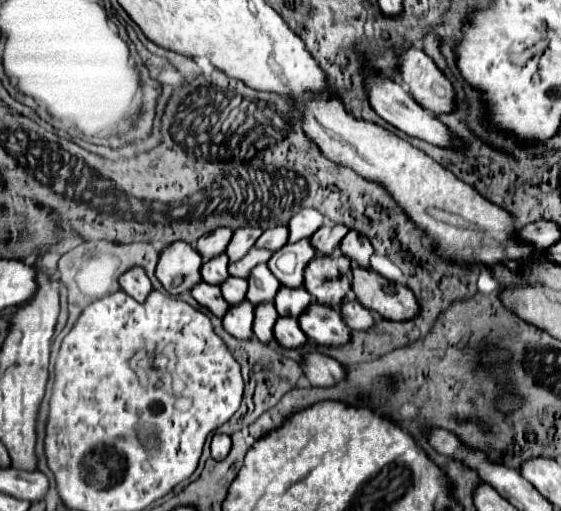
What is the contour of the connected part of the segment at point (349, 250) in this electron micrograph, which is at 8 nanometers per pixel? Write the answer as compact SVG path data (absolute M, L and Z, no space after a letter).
M350 229L350 231L346 233L346 237L344 237L344 241L340 241L340 249L342 249L342 253L344 253L350 261L354 261L356 265L360 265L360 267L370 267L368 259L370 259L370 255L372 255L374 249L372 249L368 237L364 237L362 233Z

